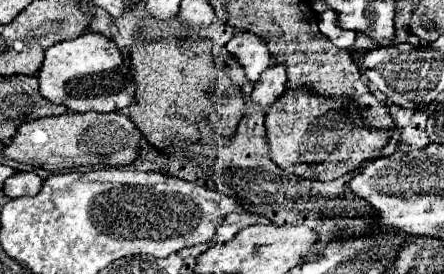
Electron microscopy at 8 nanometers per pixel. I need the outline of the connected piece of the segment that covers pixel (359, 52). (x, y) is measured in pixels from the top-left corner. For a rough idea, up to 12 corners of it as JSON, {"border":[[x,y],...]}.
{"border":[[358,32],[356,50],[350,54],[354,62],[372,50],[376,40]]}

